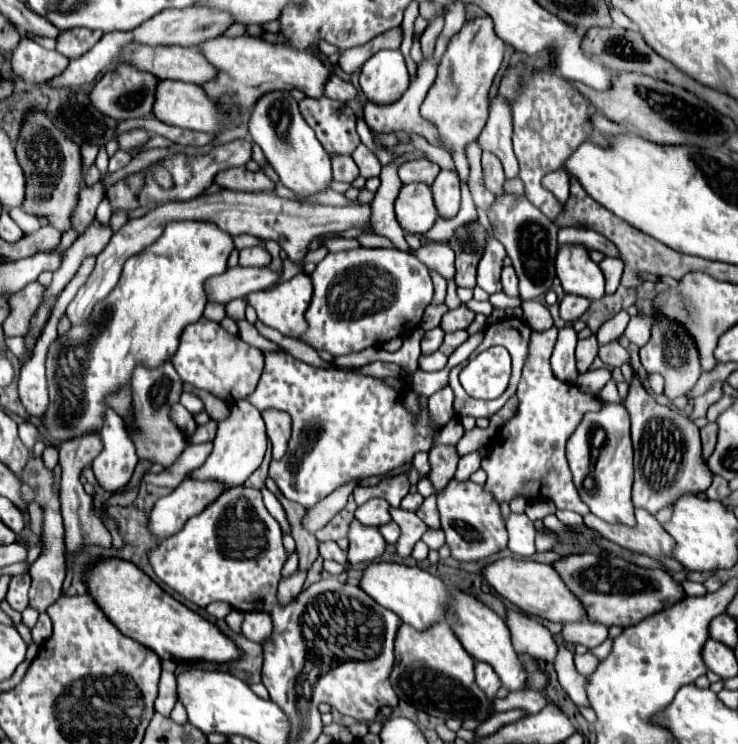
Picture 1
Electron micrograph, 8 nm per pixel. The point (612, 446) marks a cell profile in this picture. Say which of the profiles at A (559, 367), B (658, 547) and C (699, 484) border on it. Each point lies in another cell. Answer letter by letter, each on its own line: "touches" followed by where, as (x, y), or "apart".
A: apart
B: touches (615, 523)
C: touches (632, 453)

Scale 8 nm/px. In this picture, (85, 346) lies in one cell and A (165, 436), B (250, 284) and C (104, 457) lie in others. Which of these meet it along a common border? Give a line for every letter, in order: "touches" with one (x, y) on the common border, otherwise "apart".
A: touches (146, 366)
B: touches (208, 279)
C: touches (102, 419)

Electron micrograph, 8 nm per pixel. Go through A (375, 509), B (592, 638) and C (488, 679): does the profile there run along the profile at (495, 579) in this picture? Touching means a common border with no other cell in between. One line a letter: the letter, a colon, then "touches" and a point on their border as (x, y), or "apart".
A: apart
B: touches (575, 621)
C: apart

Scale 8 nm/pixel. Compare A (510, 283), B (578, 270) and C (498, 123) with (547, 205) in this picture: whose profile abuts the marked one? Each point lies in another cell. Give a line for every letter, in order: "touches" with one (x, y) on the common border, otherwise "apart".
A: apart
B: apart
C: touches (512, 132)

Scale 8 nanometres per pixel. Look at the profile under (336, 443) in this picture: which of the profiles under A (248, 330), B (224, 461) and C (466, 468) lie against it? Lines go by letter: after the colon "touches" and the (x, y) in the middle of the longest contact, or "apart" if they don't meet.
A: touches (271, 350)
B: touches (254, 404)
C: apart

